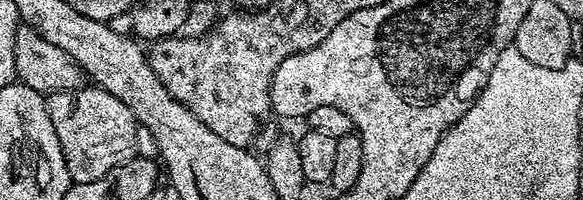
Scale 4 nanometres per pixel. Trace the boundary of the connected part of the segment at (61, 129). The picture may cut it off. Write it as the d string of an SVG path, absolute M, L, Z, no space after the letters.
M95 86L84 87L77 87L74 92L53 92L47 97L50 122L53 123L72 184L102 178L102 174L129 159L136 147L138 125L134 114L130 114L130 110L126 110L114 94Z

